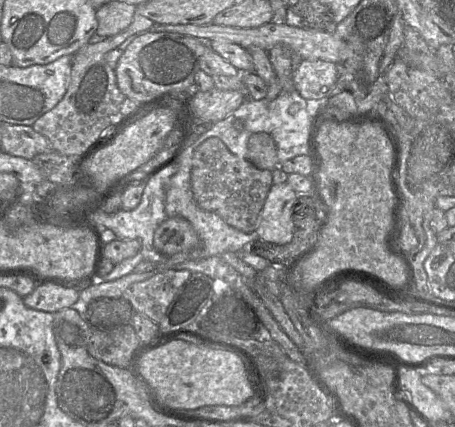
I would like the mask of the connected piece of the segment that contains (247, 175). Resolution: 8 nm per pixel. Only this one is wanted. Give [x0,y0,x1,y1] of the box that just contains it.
[191,137,272,233]

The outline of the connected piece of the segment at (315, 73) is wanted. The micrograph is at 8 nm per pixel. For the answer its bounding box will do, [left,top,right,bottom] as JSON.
[293,60,337,100]

